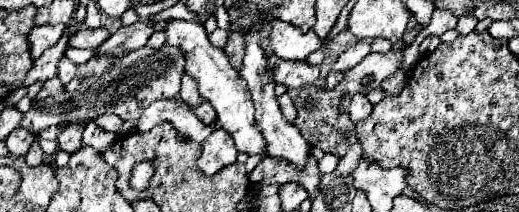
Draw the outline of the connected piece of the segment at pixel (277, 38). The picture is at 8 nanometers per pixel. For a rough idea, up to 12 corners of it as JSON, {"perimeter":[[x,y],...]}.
{"perimeter":[[273,19],[263,49],[279,59],[303,61],[323,39]]}

